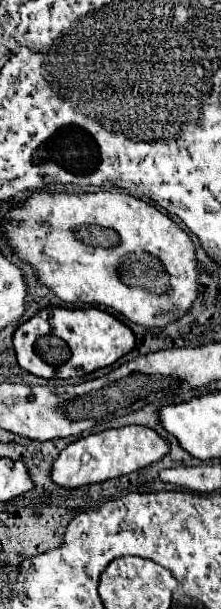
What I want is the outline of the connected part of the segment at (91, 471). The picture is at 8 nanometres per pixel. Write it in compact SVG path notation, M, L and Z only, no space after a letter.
M128 425L120 429L106 429L70 443L58 459L52 463L50 477L58 487L76 489L90 483L102 483L120 475L128 475L142 467L148 467L154 461L160 461L168 453L168 441L156 431L140 425Z

